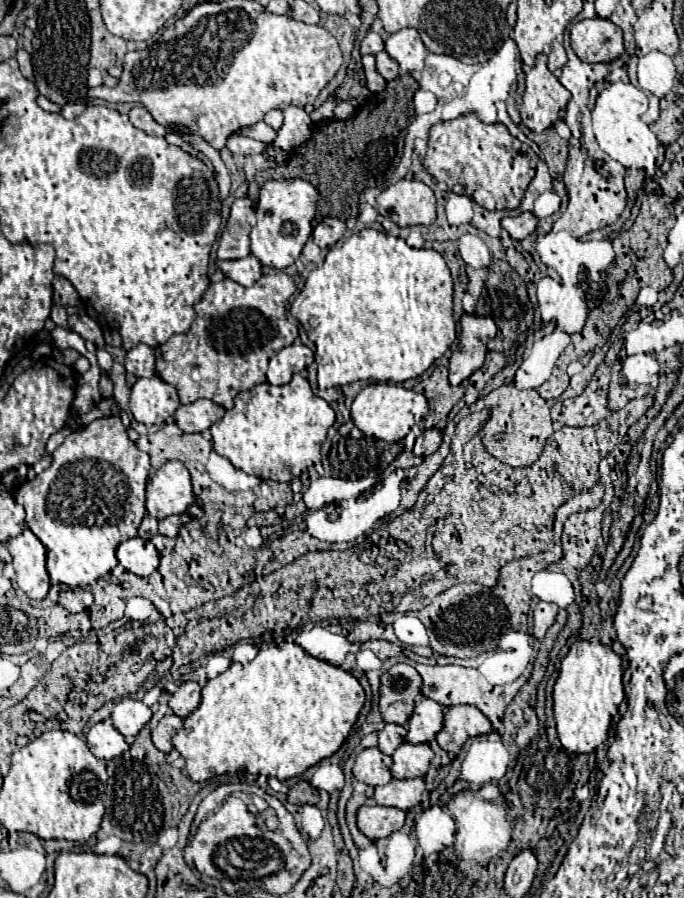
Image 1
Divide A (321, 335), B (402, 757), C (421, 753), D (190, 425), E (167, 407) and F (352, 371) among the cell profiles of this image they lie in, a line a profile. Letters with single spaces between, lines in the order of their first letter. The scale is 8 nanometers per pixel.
A F
B C
D
E

